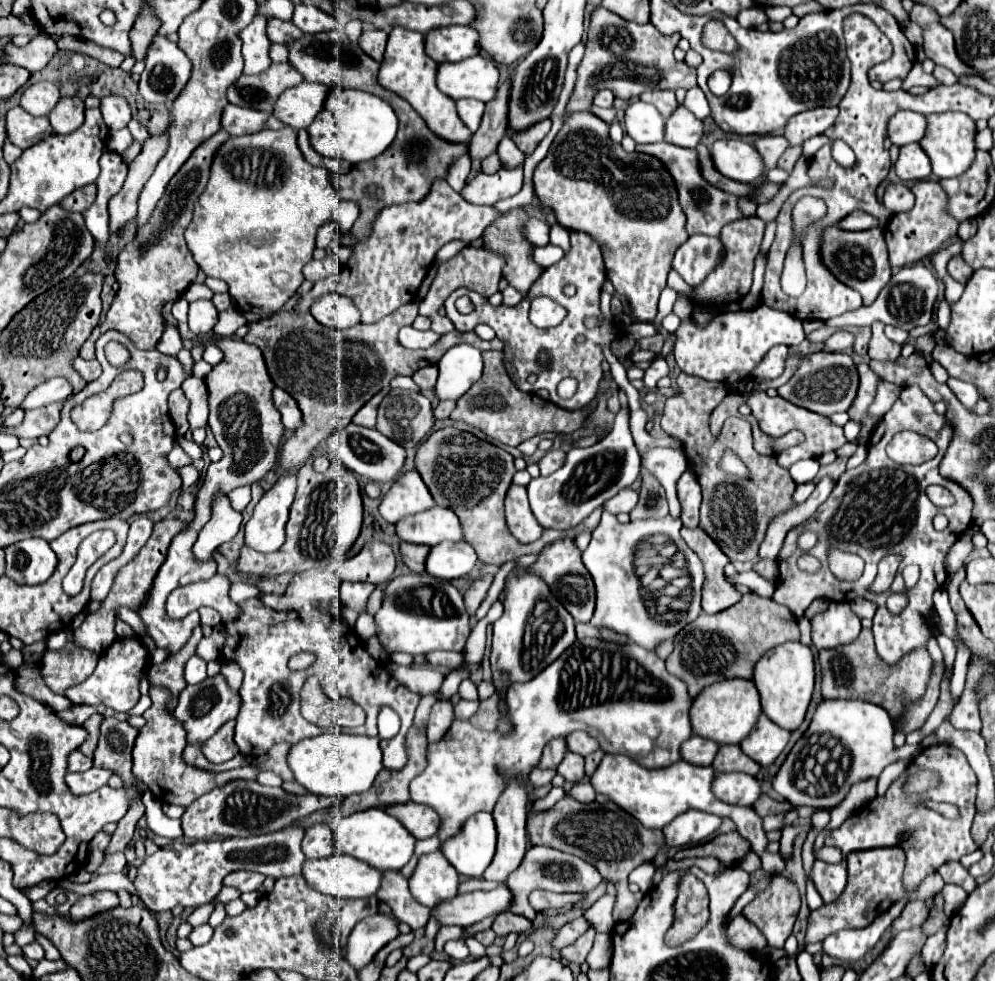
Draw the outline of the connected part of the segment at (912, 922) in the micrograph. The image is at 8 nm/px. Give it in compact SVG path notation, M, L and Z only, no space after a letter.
M911 900L909 906L905 906L903 914L891 924L891 934L895 936L905 928L913 928L913 926L921 924L925 920L925 916L927 916L927 912L925 912L923 900Z

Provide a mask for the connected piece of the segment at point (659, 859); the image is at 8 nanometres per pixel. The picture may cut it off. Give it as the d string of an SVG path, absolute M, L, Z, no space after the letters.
M699 810L681 812L673 822L669 822L663 828L665 846L655 856L655 860L653 860L655 866L661 868L667 862L671 848L703 842L709 834L713 834L719 828L719 824L721 824L721 818L715 814L707 814L707 812L699 812Z

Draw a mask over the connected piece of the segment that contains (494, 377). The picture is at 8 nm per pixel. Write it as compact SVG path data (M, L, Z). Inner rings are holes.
M483 352L483 376L481 380L473 386L473 390L469 390L469 394L465 394L465 398L461 398L455 406L455 410L449 416L455 422L465 422L477 430L481 430L483 434L499 440L501 444L507 446L519 446L521 442L525 442L527 438L533 438L537 434L573 434L575 430L579 430L583 426L583 410L563 410L559 406L555 406L549 400L543 400L535 394L523 394L521 390L517 390L511 382L511 378L507 376L505 368L503 368L503 354L501 352Z

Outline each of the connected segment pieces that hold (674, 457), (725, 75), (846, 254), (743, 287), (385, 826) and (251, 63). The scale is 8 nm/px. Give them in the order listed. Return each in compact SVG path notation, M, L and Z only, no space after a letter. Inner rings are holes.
M673 448L647 450L645 456L643 456L643 466L659 478L659 482L663 484L663 488L667 492L669 510L671 510L669 514L673 518L679 518L681 506L679 506L679 500L677 500L677 494L675 494L675 482L677 482L679 474L683 474L687 470L683 450L673 450Z
M717 70L709 78L709 90L715 96L723 96L731 86L731 72L729 70Z
M829 228L823 234L823 262L829 270L849 288L855 288L863 296L863 306L877 300L879 292L891 278L891 266L887 256L887 244L881 228L869 228L861 232L847 232L841 228Z
M757 216L741 218L741 220L735 220L735 222L727 224L721 230L721 242L731 244L731 248L727 248L725 262L717 270L713 270L701 286L695 288L697 298L709 300L709 302L715 302L715 304L719 304L719 302L725 304L725 302L741 300L743 296L747 296L749 290L751 290L751 282L753 282L751 280L751 276L753 276L753 260L759 254L763 232L765 232L765 222L761 218L757 218ZM735 292L737 292L737 296L735 296Z
M369 808L349 816L335 816L331 820L333 844L337 852L349 854L357 860L365 860L377 870L401 870L413 856L415 838L405 830L405 826L389 816L383 808Z
M257 14L253 22L239 34L243 40L243 58L245 58L245 74L259 74L263 72L269 64L269 38L265 34L265 24L267 18Z

